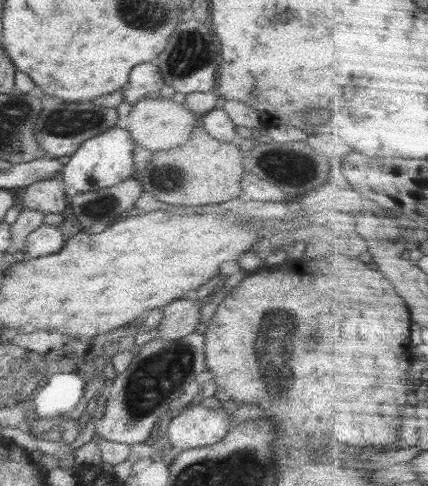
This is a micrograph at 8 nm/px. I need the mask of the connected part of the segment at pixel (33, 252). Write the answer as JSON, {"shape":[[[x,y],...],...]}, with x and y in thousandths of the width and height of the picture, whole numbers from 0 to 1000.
{"shape":[[[100,459],[63,486],[58,535],[129,523],[147,510],[152,498],[145,477],[131,465]]]}

